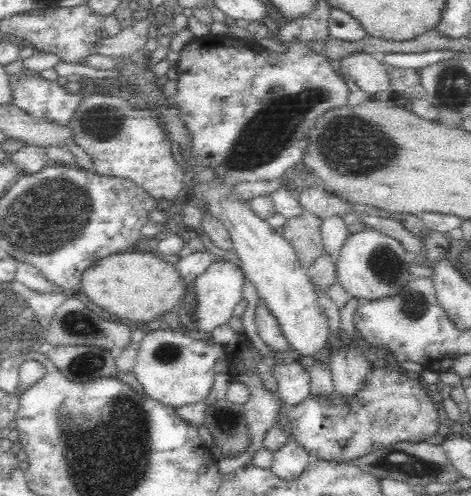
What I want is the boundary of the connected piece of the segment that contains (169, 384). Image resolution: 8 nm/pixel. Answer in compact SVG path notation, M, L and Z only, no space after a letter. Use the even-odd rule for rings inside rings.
M150 330L139 342L131 371L152 399L177 409L206 397L216 374L216 362L229 357L221 343L210 344L202 338L192 338L185 330Z

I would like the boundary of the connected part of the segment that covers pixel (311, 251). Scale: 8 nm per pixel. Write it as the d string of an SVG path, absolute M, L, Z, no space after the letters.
M308 209L285 217L281 231L293 246L301 266L305 268L324 251L322 224L323 219Z

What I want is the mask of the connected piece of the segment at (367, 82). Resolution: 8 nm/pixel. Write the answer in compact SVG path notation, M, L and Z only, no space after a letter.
M352 52L338 59L340 70L350 76L356 87L373 96L389 88L389 75L380 55L373 52Z

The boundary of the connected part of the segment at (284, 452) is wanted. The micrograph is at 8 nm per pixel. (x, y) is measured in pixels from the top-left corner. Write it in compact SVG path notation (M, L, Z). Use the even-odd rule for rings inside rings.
M288 439L273 452L272 471L286 480L298 476L309 463L312 453L296 439Z

